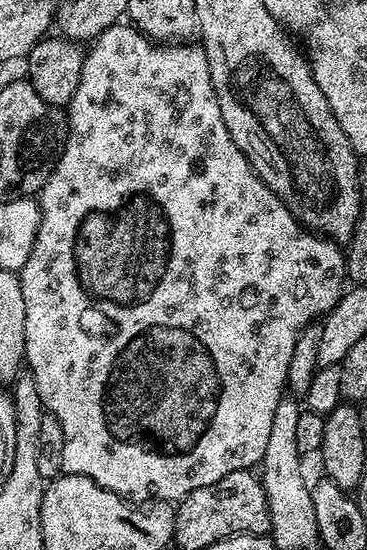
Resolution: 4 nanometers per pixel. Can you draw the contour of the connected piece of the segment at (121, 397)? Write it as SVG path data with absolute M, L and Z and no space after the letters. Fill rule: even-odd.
M117 22L112 24L99 37L91 41L90 47L87 49L84 64L80 67L80 76L76 79L76 89L66 105L66 119L68 122L68 135L64 138L62 151L55 157L52 171L48 174L48 180L38 193L38 203L40 206L40 218L48 218L48 222L54 226L54 230L62 230L60 234L64 234L64 228L66 228L66 236L72 236L72 232L74 232L74 240L72 238L68 240L70 250L64 248L66 246L64 240L60 242L62 244L62 252L70 252L72 254L70 258L64 258L64 260L70 260L68 264L70 264L70 272L72 274L66 274L70 278L62 280L66 286L50 288L50 292L54 292L56 296L46 296L44 274L40 276L40 252L32 254L30 258L26 258L26 262L18 269L20 285L22 286L22 302L26 302L26 338L24 339L26 368L38 386L38 394L42 398L45 409L52 412L54 418L58 418L58 422L62 426L62 434L64 435L62 469L67 475L90 478L94 482L98 482L98 486L102 486L106 490L124 497L129 502L179 502L184 499L186 494L190 494L202 486L218 483L222 478L226 478L226 474L255 469L255 464L257 467L263 461L266 454L266 441L270 439L270 426L274 422L274 410L278 410L278 402L286 395L290 358L294 358L294 346L298 342L302 330L306 330L308 324L327 316L333 306L340 301L340 297L344 295L346 291L346 256L337 241L329 240L305 228L300 221L296 220L294 214L290 214L288 207L280 201L278 194L274 194L274 190L270 190L261 182L256 171L250 166L250 162L238 150L238 146L234 146L234 138L230 138L230 130L226 130L226 122L222 122L222 110L218 106L218 98L214 94L214 86L210 78L210 66L206 62L204 49L199 43L157 42L149 40L137 28L129 26L127 23ZM82 252L86 254L84 258L88 260L88 274L84 274L84 276L80 274L82 270L76 268L78 258L82 258L82 256L76 256L76 254L82 254ZM86 278L88 278L88 292L82 292L84 290L82 288L84 286L82 280L86 280Z

